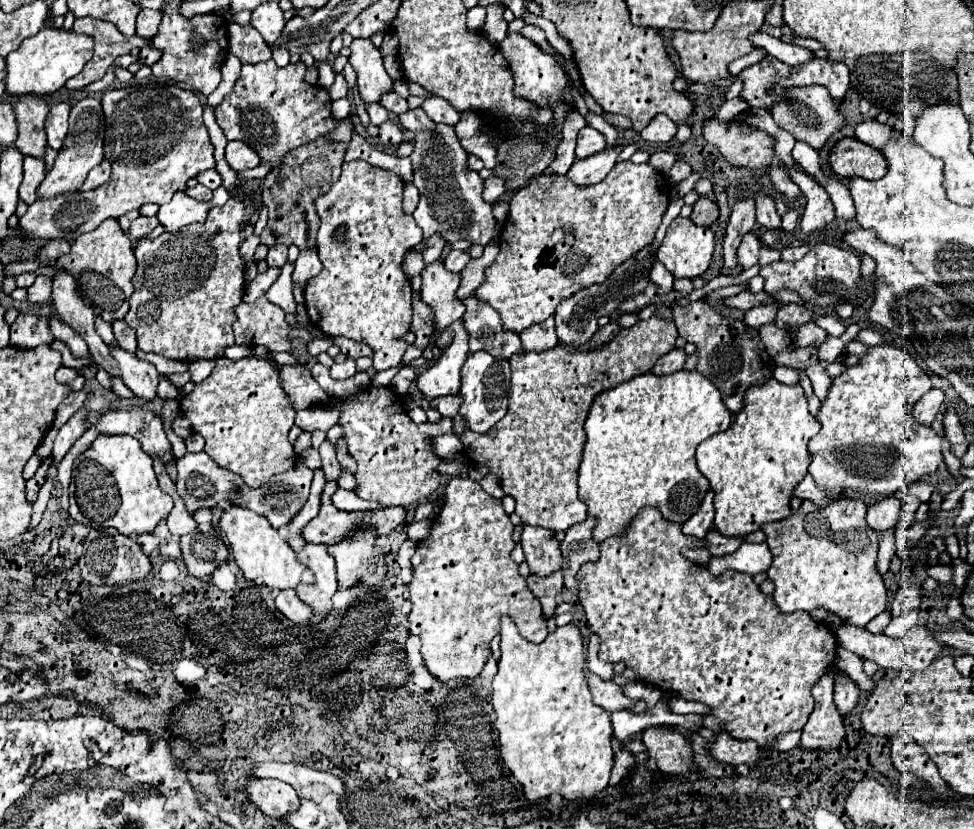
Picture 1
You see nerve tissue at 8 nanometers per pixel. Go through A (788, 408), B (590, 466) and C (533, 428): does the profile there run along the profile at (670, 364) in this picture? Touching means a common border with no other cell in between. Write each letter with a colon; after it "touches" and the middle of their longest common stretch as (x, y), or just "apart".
A: apart
B: touches (665, 374)
C: touches (660, 357)

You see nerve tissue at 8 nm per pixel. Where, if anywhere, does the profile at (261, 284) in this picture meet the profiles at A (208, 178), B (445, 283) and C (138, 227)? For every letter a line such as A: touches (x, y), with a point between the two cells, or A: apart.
A: apart
B: apart
C: apart

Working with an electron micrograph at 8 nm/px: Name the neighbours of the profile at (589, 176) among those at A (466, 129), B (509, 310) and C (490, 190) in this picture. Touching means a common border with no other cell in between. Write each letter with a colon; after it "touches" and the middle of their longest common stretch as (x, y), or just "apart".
A: apart
B: touches (593, 183)
C: apart

